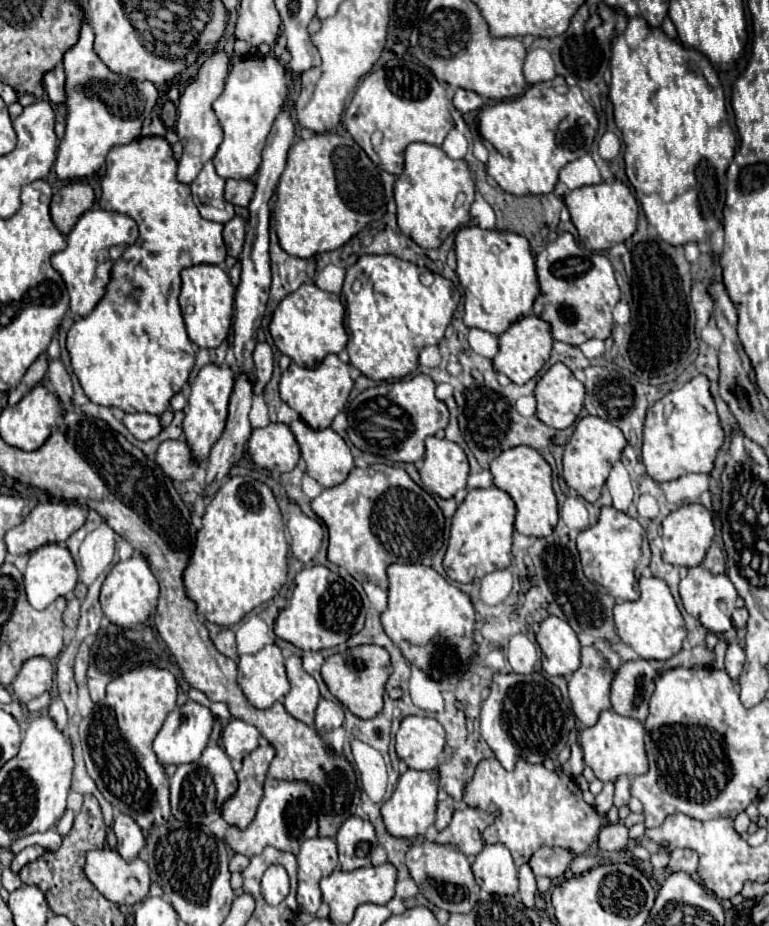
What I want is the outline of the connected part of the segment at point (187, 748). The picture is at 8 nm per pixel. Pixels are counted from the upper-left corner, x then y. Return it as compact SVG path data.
M188 700L184 706L174 708L168 714L162 730L158 732L158 736L154 740L154 752L156 752L158 762L162 766L170 766L170 764L182 766L182 764L196 762L202 756L202 750L208 744L208 738L210 738L210 732L212 732L212 724L214 724L212 712L206 706L200 706L194 700Z

